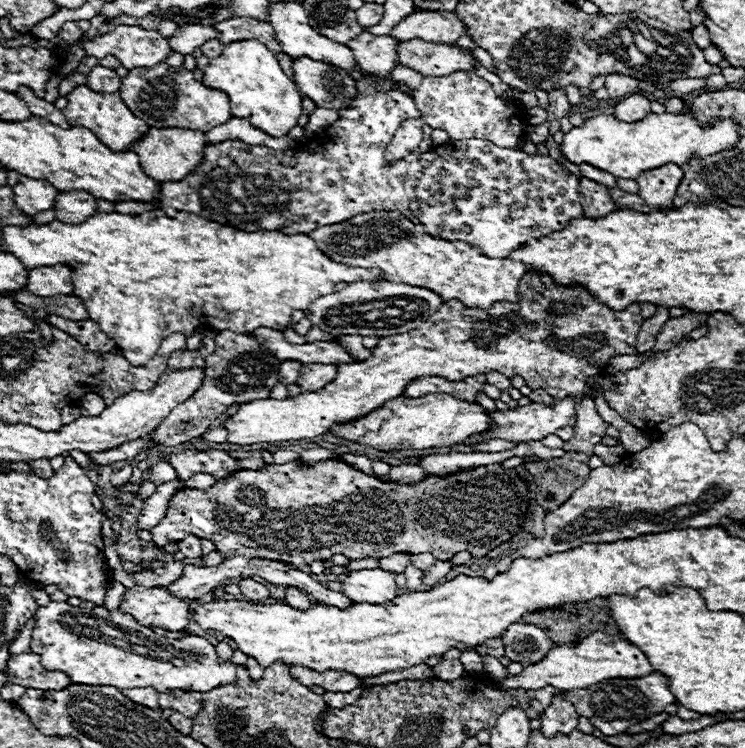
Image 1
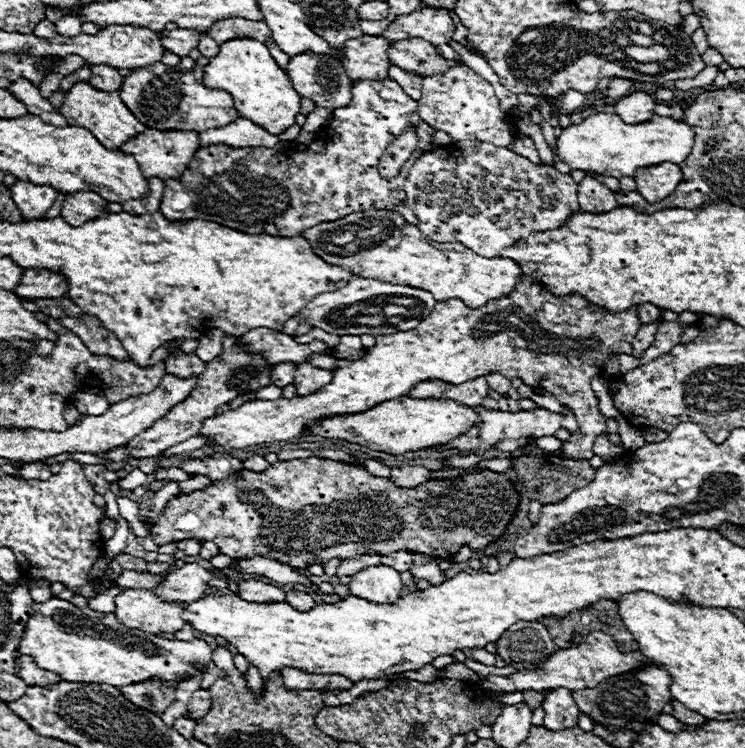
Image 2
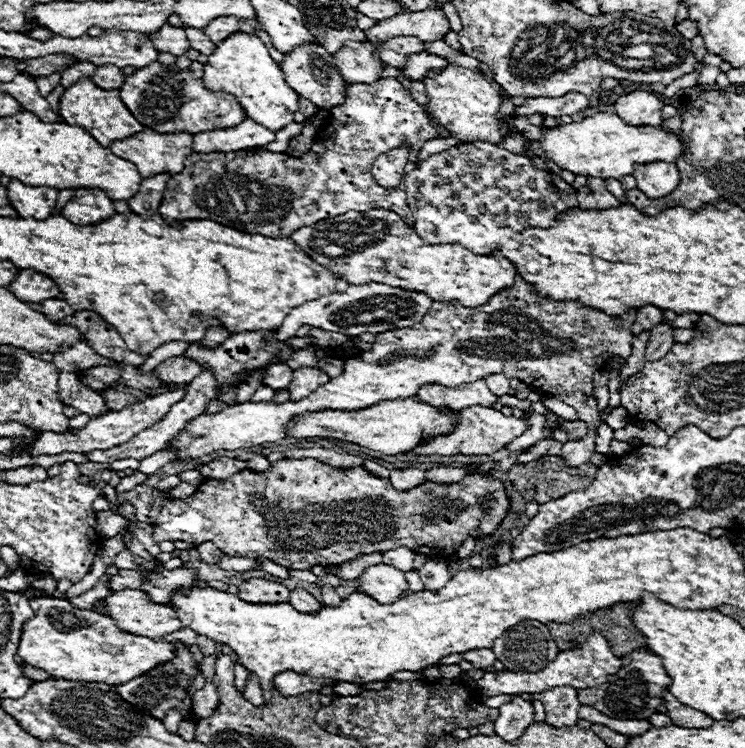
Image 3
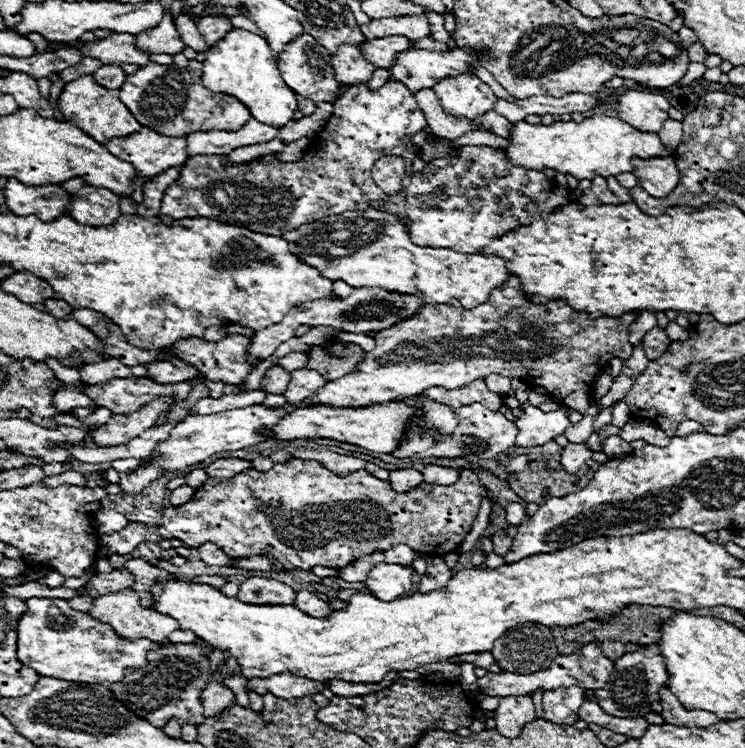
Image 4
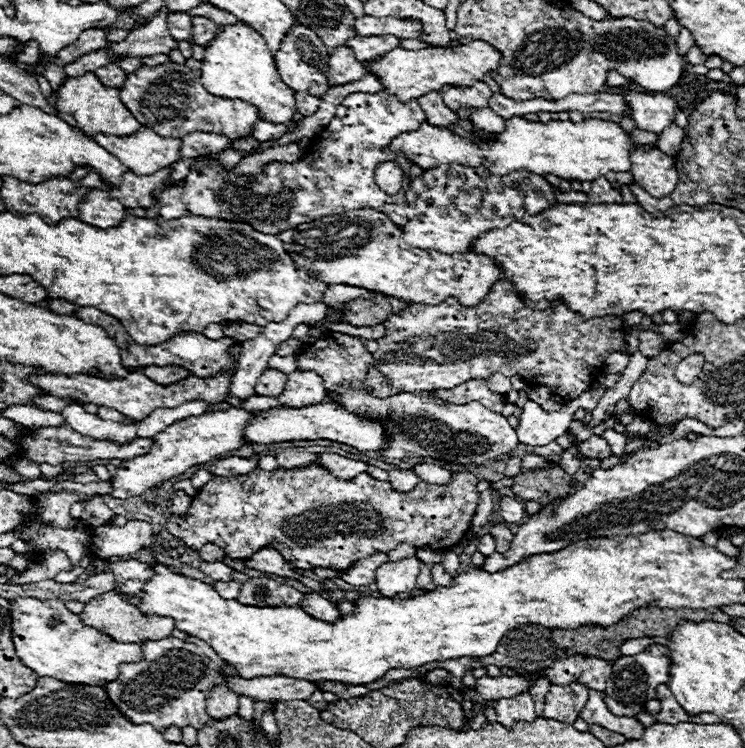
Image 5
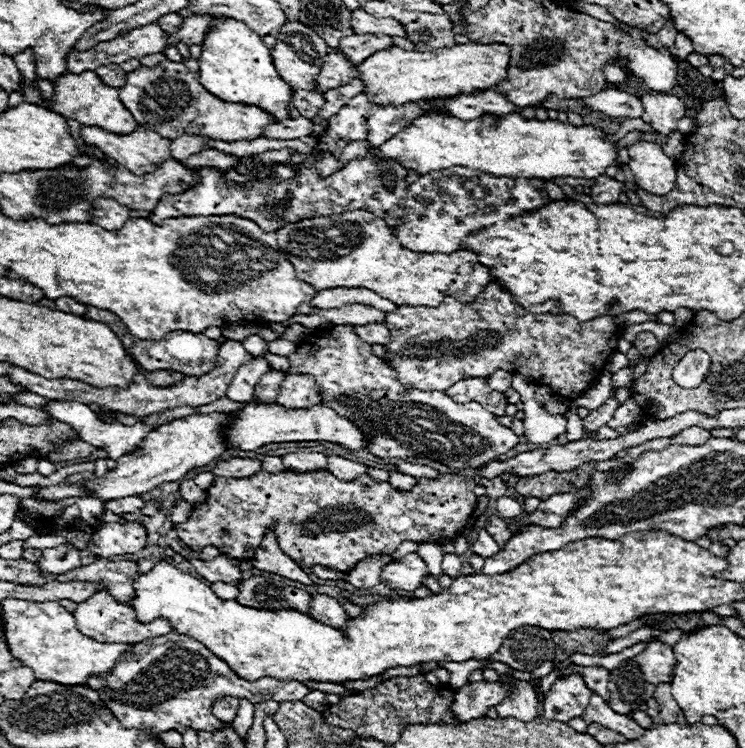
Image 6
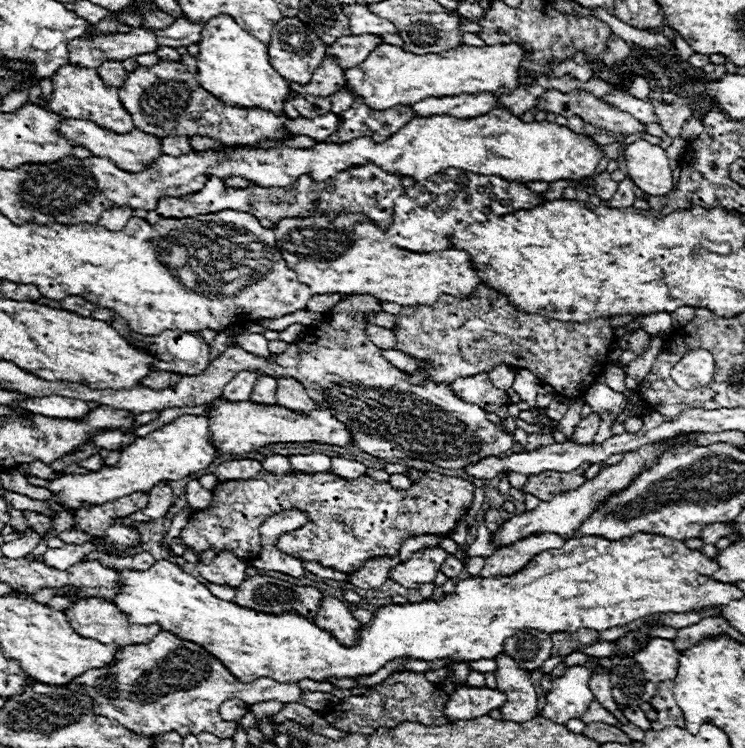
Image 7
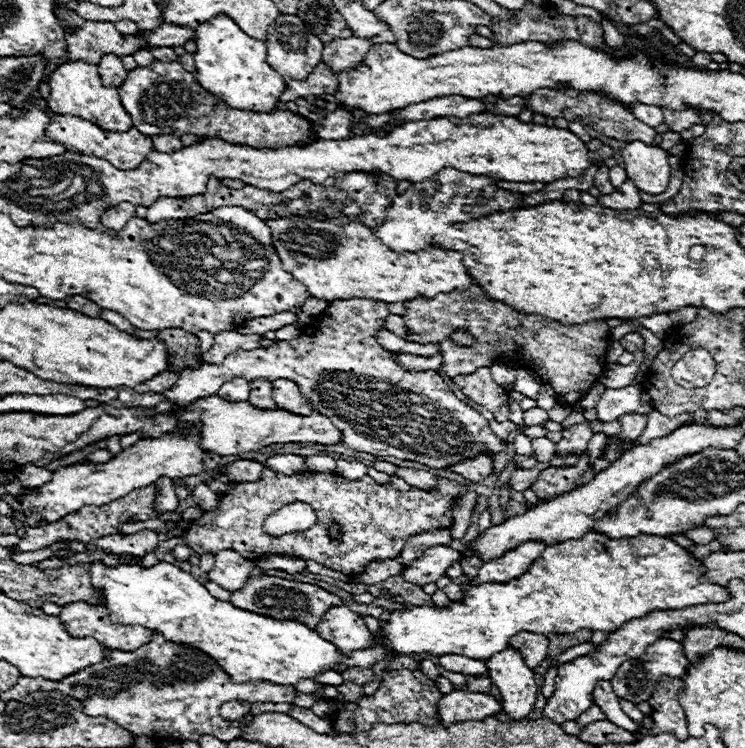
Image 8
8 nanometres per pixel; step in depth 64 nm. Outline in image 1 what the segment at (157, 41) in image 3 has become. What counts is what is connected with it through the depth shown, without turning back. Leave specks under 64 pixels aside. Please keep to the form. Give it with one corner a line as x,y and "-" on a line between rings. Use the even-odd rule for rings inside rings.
187,24
179,27
168,38
168,44
170,44
170,48
174,48
174,52
186,56
186,54
192,54
194,48
200,48
206,40
212,40
212,38
218,38
218,32
214,30
214,26

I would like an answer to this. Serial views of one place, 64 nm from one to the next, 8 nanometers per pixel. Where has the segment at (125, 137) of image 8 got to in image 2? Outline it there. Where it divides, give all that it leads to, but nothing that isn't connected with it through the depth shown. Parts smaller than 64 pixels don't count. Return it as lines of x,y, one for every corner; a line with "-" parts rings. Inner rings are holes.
146,128
142,134
130,138
126,144
122,144
122,148
118,148
118,150
122,150
122,154
134,156
146,178
158,176
162,180
168,180
168,178
178,178
186,170
186,166
190,164
190,158
198,152
198,148
200,148
198,132
184,132
184,130
162,132
162,130

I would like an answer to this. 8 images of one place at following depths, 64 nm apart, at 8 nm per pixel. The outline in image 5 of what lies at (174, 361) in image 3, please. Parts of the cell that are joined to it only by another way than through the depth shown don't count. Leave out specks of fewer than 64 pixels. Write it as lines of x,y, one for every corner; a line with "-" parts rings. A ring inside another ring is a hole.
148,366
148,368
144,368
144,374
146,374
150,380
154,380
156,384
162,384
162,386
176,384
178,380
184,380
186,376
190,376
188,370
178,368
178,366
164,366
164,368

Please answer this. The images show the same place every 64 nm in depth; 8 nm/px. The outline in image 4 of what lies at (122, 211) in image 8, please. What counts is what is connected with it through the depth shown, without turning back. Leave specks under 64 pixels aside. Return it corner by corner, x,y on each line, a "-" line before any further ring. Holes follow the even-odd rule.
84,186
74,196
68,216
86,226
108,226
122,216
118,200
120,198
106,188

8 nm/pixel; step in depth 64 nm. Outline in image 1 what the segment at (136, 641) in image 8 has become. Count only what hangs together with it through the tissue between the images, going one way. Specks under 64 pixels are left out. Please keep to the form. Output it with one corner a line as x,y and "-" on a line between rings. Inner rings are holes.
130,588
118,608
146,628
182,632
190,624
190,604
168,594
166,588

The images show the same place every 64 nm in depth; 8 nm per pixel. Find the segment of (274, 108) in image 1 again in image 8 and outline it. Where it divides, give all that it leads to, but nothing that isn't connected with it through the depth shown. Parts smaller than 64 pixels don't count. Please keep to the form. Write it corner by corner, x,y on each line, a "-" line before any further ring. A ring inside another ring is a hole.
218,14
196,28
194,42
196,42
194,76
198,84
202,84
202,88
208,88
208,92
214,92
214,96
226,100
226,104
234,108
260,110
260,112
270,112
278,108
278,98
284,92
286,82
266,62
264,40
256,40
244,34
230,16

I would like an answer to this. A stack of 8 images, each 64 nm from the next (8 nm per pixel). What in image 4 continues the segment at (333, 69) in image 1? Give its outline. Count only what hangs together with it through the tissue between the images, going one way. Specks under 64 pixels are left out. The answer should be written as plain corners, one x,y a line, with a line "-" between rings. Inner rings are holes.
308,32
294,38
292,44
286,44
286,48
278,54
276,64
280,68
282,80
296,94
302,94
302,96
306,96
314,102
328,102
328,100
336,98
340,82
336,82
336,78
334,78
334,70
332,70
332,64
330,64
330,54

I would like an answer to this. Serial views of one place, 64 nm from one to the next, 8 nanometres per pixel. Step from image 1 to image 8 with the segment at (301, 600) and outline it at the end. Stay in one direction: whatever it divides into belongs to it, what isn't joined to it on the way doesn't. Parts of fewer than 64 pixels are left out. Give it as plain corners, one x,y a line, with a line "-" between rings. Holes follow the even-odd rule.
336,606
328,610
322,616
318,632
326,642
338,646
342,656
350,656
350,652
364,650
374,644
374,636
366,628
364,620
348,606

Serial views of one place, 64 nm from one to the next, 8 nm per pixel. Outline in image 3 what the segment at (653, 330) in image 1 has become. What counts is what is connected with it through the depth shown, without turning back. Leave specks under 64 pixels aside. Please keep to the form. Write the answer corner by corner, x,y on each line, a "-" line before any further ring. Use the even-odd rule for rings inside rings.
642,332
642,334
634,340
634,344
632,344
632,346
634,346
634,348
632,348
632,354
628,356
626,364
624,364
622,370
620,370
620,388
624,388
626,380
628,380
630,376
634,376
634,372
640,372
640,370
644,368
644,364
646,364
644,350
646,350
648,336
650,336
650,332

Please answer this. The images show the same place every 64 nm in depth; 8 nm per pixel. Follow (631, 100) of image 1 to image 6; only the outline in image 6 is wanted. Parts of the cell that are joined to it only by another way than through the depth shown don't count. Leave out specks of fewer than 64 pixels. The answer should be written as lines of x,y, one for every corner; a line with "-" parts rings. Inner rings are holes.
648,92
640,96
646,112
642,116
644,122
652,124
654,130
668,136
678,130
678,120
686,116
684,102
672,94
660,94
660,92

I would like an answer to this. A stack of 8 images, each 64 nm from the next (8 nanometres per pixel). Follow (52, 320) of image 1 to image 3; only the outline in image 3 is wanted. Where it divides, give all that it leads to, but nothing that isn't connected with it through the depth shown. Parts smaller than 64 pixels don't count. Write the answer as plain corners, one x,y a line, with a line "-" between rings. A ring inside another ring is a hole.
80,310
80,312
74,312
72,316
66,316
62,322
74,324
86,336
90,348
94,348
98,354
114,362
140,366
148,358
148,356
138,356
136,352
130,352
122,336
110,324
106,324
106,320
102,320
102,316
98,316
96,312

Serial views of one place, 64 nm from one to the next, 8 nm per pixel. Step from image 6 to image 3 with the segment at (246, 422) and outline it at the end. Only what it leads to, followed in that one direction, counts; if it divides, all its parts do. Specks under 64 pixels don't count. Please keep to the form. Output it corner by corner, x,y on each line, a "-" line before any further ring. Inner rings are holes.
404,398
404,400
384,400
382,404
374,404
374,408
364,408
362,412
306,412
302,416
294,416
294,420
286,424
286,436
332,438
332,440
352,442
380,454
396,456
414,448
420,442
420,438
430,438
448,432
452,428
452,418
444,410
446,408
436,410
430,404

